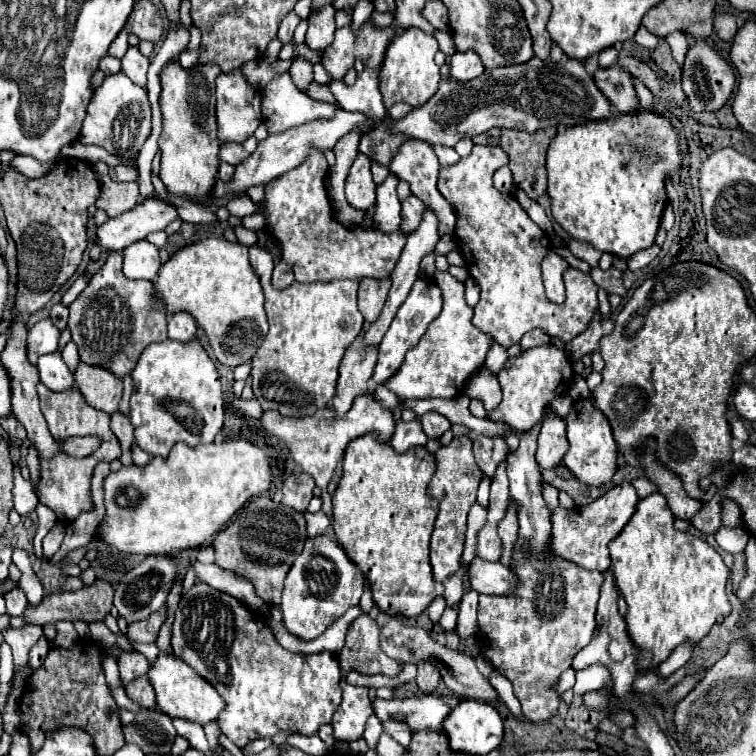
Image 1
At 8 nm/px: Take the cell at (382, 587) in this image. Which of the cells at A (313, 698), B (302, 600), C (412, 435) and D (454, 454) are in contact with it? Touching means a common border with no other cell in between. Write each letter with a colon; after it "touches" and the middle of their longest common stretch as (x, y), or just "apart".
A: apart
B: touches (348, 557)
C: touches (406, 451)
D: touches (434, 521)

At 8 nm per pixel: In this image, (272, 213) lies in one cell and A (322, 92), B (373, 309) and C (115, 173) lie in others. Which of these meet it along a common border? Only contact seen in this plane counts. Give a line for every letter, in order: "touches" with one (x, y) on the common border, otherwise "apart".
A: apart
B: touches (373, 277)
C: apart

